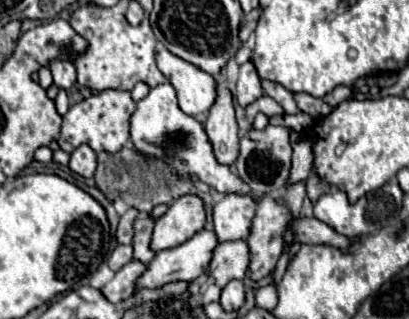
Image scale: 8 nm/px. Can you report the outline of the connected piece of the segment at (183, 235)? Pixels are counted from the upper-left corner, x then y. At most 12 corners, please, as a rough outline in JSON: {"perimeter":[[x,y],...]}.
{"perimeter":[[181,196],[155,222],[151,250],[175,248],[205,226],[203,202]]}

